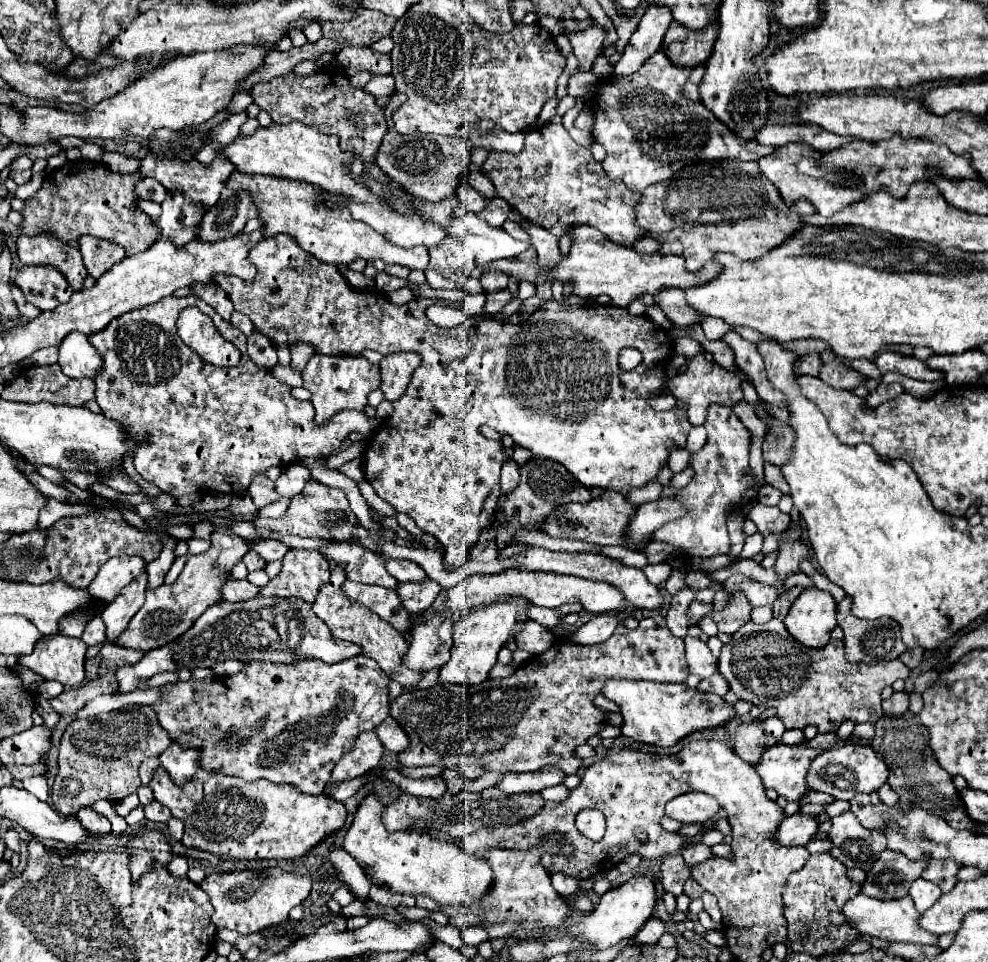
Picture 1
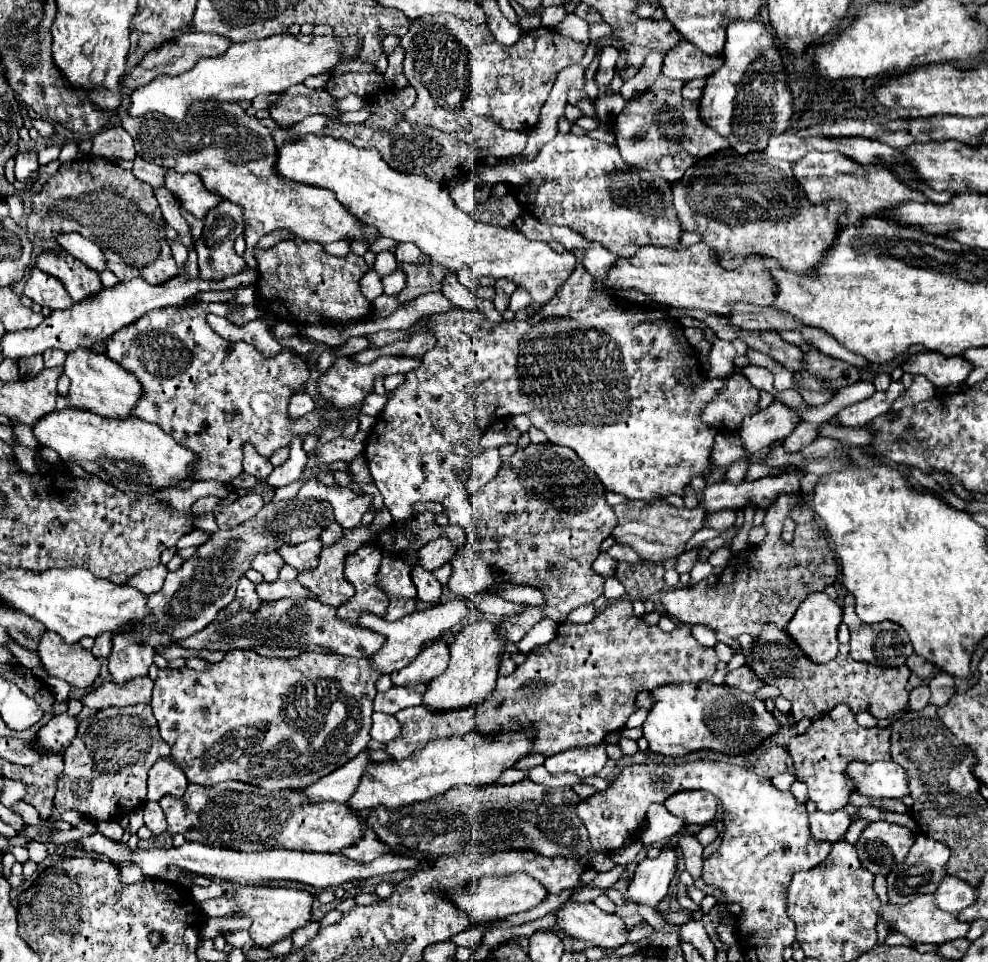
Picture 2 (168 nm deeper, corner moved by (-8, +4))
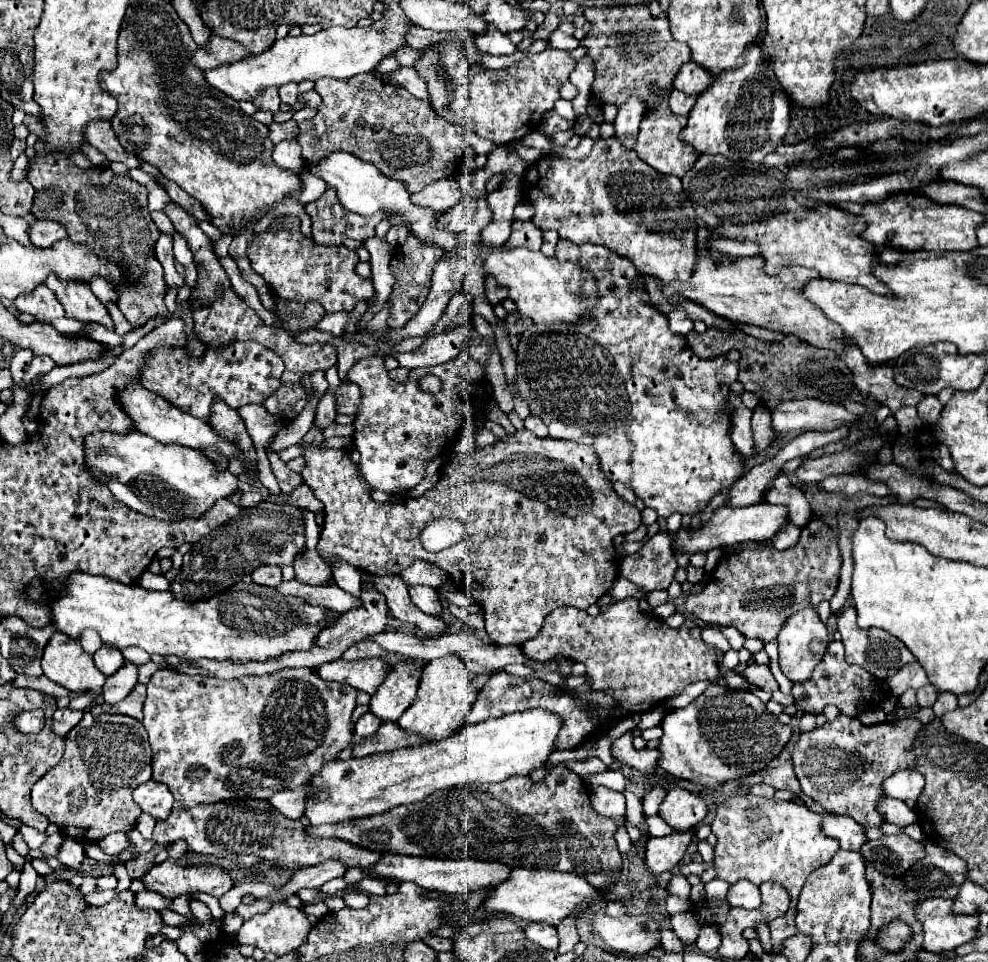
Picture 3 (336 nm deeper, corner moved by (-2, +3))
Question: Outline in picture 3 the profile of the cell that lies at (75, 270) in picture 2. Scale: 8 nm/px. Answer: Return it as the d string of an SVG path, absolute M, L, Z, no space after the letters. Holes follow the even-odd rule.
M49 275L47 287L55 293L59 303L65 309L65 315L83 323L101 323L107 329L113 329L113 321L105 305L93 295L85 283L77 281L59 281L55 275Z

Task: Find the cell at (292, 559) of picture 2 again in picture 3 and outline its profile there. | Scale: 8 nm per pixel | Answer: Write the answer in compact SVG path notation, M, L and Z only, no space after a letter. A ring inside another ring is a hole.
M303 551L295 563L293 569L297 573L297 581L307 585L327 585L331 581L331 567L327 565L317 551Z

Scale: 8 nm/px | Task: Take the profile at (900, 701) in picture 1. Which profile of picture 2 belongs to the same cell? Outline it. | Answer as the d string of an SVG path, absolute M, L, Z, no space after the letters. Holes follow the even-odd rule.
M921 684L919 688L913 688L909 694L909 708L911 710L923 710L929 700L929 686Z

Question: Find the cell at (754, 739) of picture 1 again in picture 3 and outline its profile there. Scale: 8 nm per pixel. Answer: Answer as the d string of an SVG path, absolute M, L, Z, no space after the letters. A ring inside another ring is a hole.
M781 763L779 767L767 769L765 783L771 785L773 789L787 789L793 793L801 793L801 787L799 787L799 781L791 763Z

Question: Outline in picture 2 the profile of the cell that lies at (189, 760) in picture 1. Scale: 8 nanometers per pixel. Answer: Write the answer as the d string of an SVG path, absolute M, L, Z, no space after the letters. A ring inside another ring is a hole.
M171 756L157 760L149 770L147 780L147 800L161 800L165 794L181 796L187 788L187 776L179 766L175 766L175 760Z

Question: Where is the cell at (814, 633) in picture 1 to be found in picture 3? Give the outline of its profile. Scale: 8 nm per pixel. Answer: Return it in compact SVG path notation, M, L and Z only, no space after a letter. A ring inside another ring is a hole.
M807 607L793 613L785 621L785 627L777 635L777 643L779 643L779 667L783 675L787 675L793 683L801 683L811 677L815 665L823 659L829 645L829 631L827 631L827 625L819 621L817 611Z

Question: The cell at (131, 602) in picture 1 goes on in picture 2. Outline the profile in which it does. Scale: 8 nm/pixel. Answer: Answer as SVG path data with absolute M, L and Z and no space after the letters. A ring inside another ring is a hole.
M113 634L113 648L109 654L109 672L113 682L123 684L135 676L147 676L153 656L155 650L149 646L139 646L131 634Z

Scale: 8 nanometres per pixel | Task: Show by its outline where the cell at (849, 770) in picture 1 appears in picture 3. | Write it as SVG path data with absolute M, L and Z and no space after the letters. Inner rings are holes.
M897 771L883 785L887 797L895 797L901 801L917 801L923 787L925 779L917 771Z

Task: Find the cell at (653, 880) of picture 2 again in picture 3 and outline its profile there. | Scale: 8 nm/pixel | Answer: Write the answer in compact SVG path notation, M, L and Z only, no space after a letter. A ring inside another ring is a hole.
M675 831L665 837L649 837L647 841L647 869L653 873L663 873L679 865L693 835L691 831Z

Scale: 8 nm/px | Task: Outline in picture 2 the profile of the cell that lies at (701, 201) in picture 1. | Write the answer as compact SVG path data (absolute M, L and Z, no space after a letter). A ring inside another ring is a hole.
M729 150L709 156L687 170L683 184L671 190L681 228L697 232L715 252L717 266L723 268L739 268L745 256L759 254L775 258L789 272L811 274L839 228L839 222L829 218L823 206L807 202L789 162L757 160L757 152L741 156Z

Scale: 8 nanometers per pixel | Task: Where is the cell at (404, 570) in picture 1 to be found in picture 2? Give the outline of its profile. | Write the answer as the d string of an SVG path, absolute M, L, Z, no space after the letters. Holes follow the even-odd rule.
M415 564L413 570L411 570L411 578L413 578L413 584L417 586L419 600L431 602L431 604L439 602L439 598L443 594L443 586L441 586L441 582L429 570L425 570L423 566Z

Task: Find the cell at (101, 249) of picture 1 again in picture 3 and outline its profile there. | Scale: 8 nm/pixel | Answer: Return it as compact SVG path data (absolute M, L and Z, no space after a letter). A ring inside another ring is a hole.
M33 221L29 223L29 239L35 247L51 247L53 241L57 239L63 239L67 237L65 229L59 225L59 223L53 223L53 221Z

